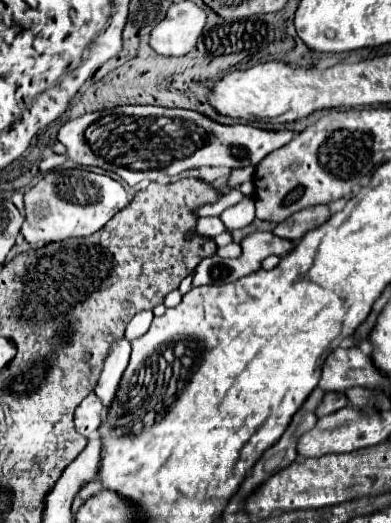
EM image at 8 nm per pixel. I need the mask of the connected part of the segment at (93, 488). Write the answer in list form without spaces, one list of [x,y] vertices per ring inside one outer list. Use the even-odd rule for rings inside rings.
[[[89,481],[89,483],[77,493],[77,497],[75,497],[75,501],[73,501],[73,507],[81,507],[81,503],[85,503],[85,499],[97,495],[101,489],[103,489],[103,485],[101,485],[99,481]]]

